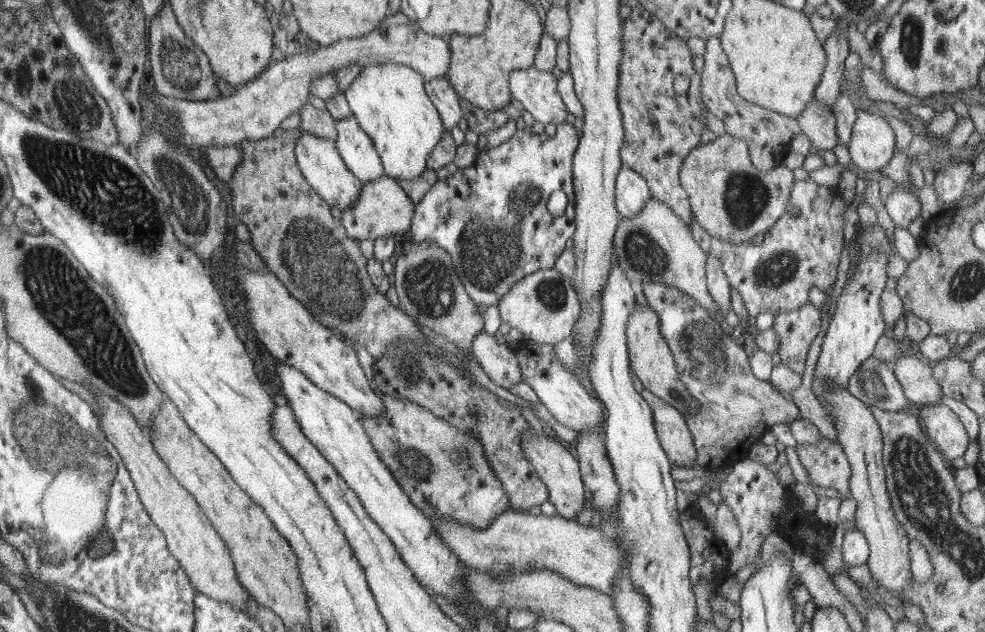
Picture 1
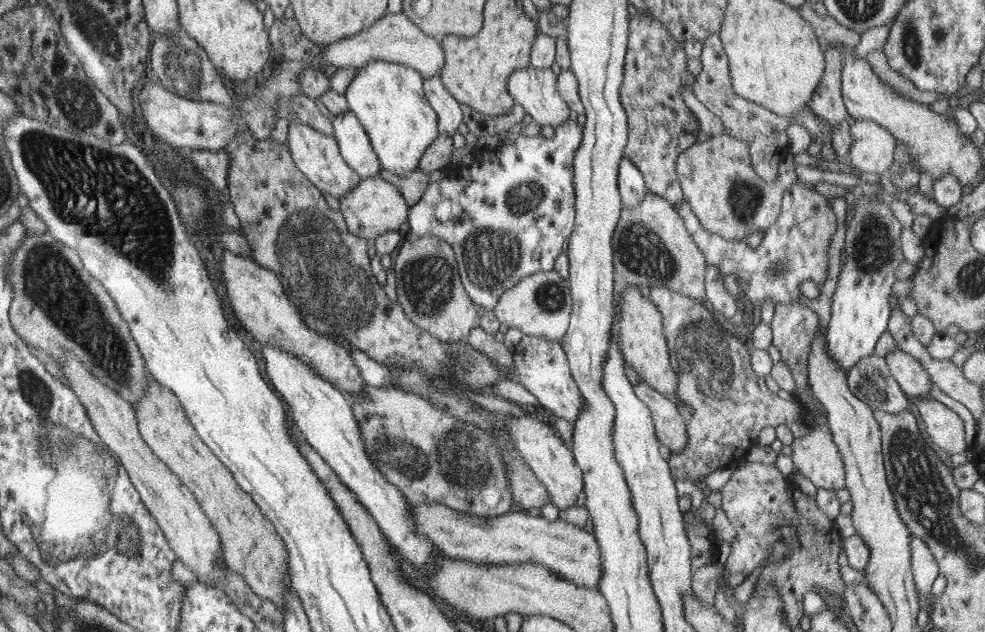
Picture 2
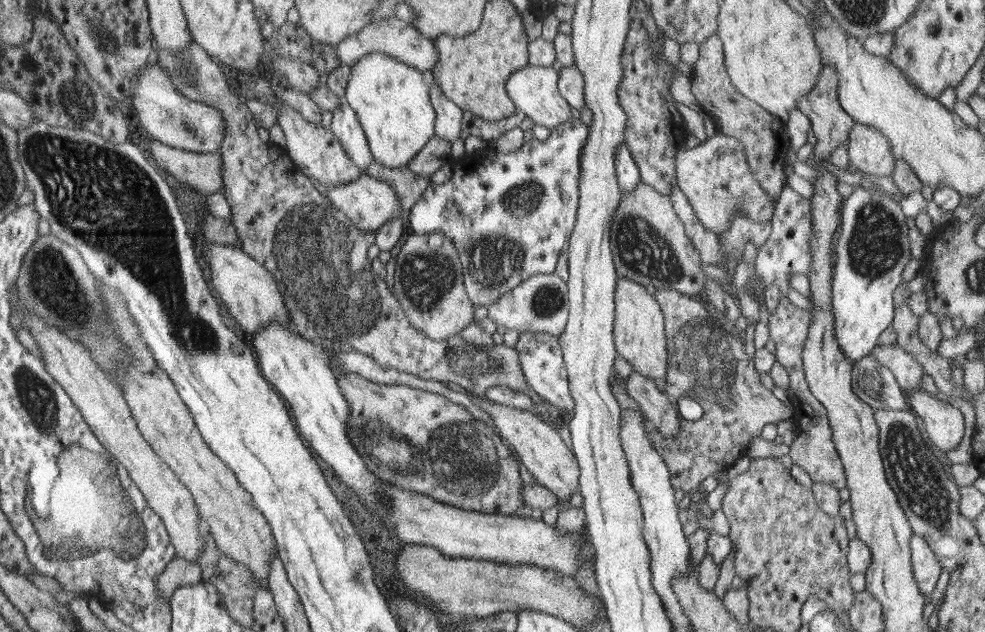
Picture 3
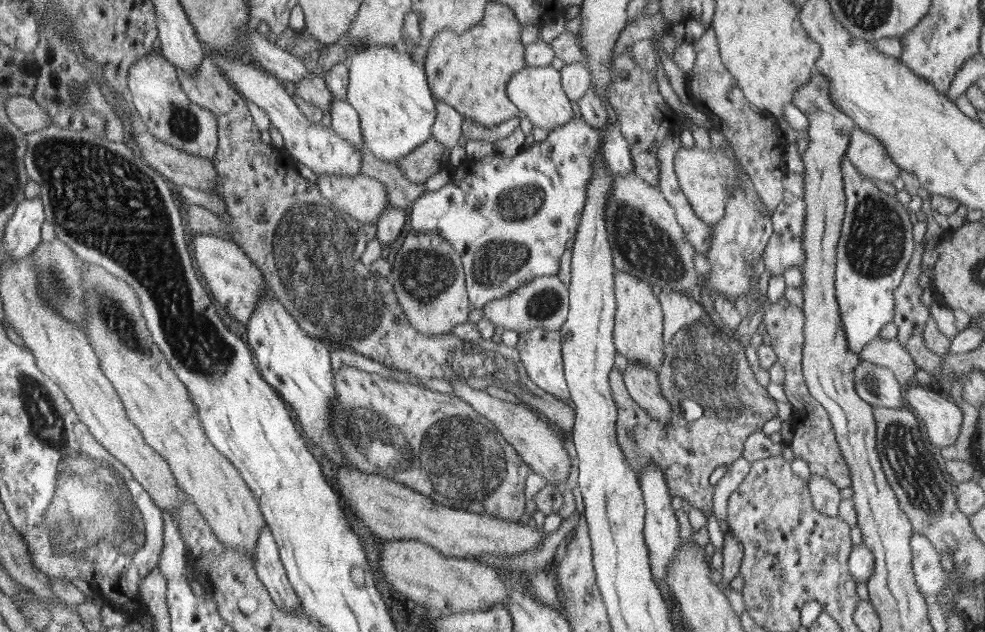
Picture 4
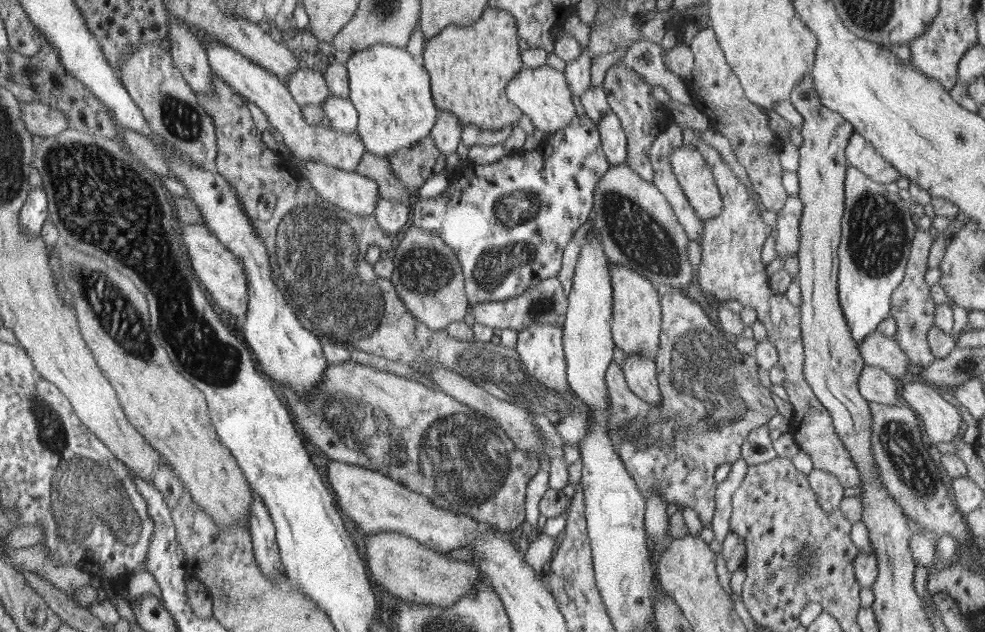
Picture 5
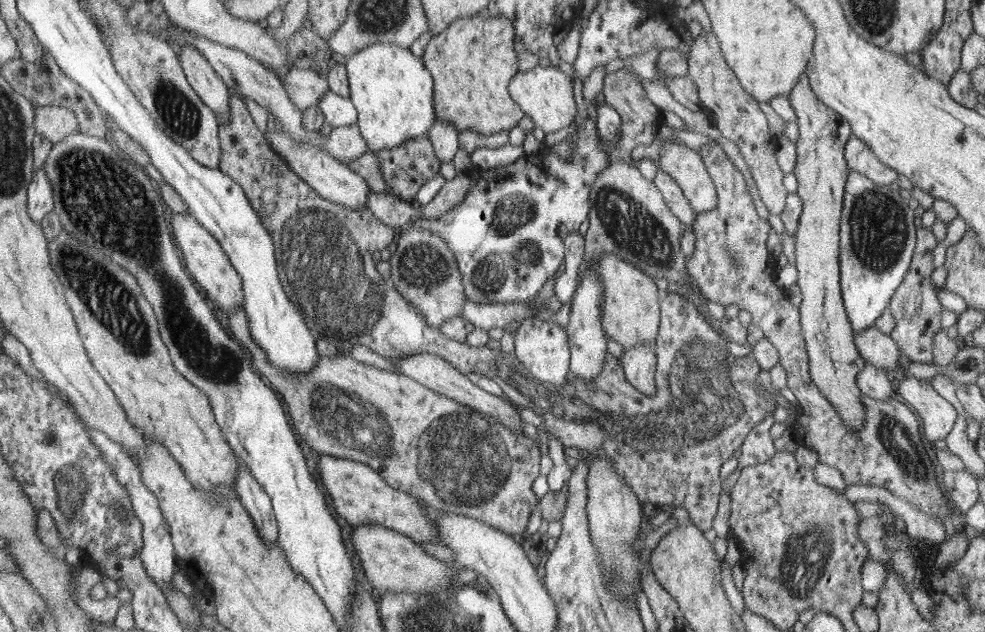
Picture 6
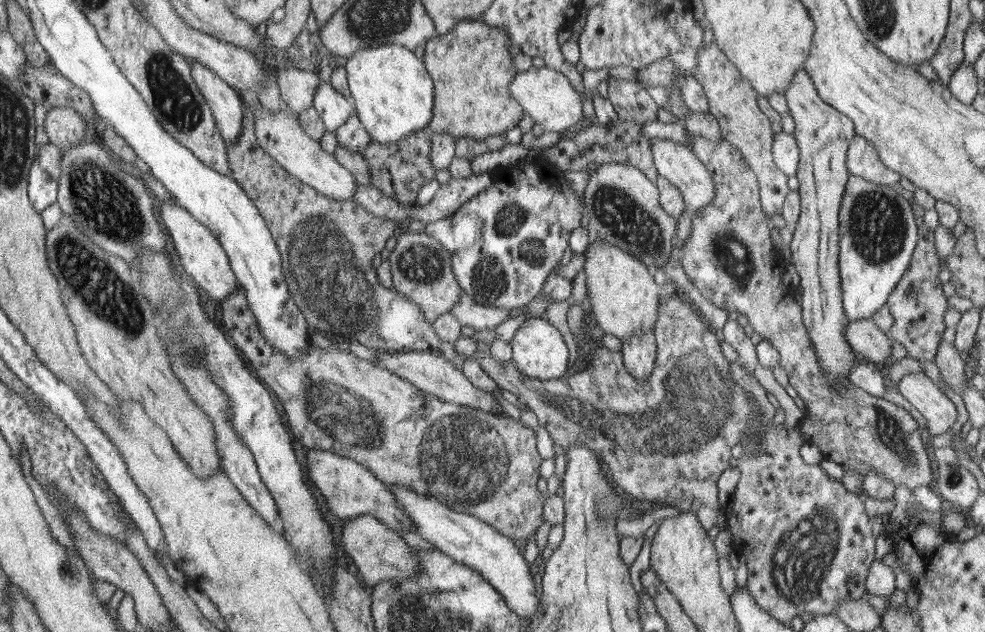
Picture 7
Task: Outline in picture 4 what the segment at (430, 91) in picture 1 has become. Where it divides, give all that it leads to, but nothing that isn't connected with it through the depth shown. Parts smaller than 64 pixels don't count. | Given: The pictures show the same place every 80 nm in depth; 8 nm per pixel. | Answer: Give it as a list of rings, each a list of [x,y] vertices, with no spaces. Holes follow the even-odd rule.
[[[434,100],[437,117],[435,118],[430,137],[443,147],[451,149],[459,140],[462,117],[449,104]]]

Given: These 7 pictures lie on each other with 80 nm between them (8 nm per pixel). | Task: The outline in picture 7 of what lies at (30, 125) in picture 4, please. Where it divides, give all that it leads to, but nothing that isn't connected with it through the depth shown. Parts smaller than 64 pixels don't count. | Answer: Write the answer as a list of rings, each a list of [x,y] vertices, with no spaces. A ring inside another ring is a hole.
[[[53,107],[45,113],[43,132],[56,148],[67,149],[90,136],[81,116],[71,107]]]

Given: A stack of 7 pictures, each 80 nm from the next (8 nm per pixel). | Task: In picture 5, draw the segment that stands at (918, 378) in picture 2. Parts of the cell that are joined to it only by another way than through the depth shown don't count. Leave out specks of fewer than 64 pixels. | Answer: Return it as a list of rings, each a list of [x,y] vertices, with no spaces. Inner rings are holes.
[[[876,330],[871,331],[857,347],[864,365],[879,367],[890,373],[894,379],[904,381],[909,378],[907,355],[898,347],[892,336],[886,337]]]

